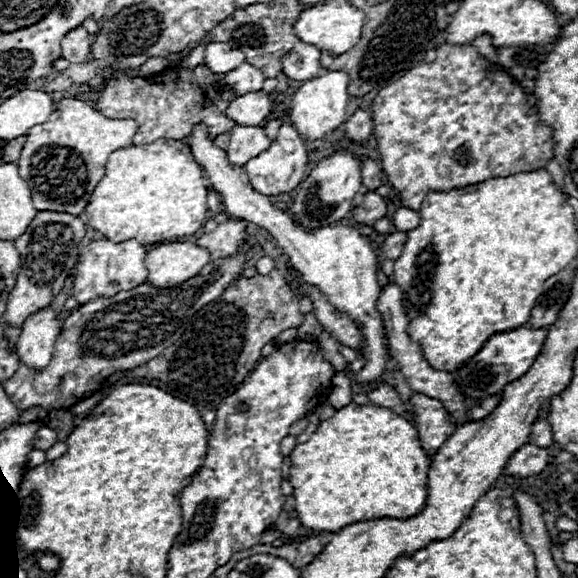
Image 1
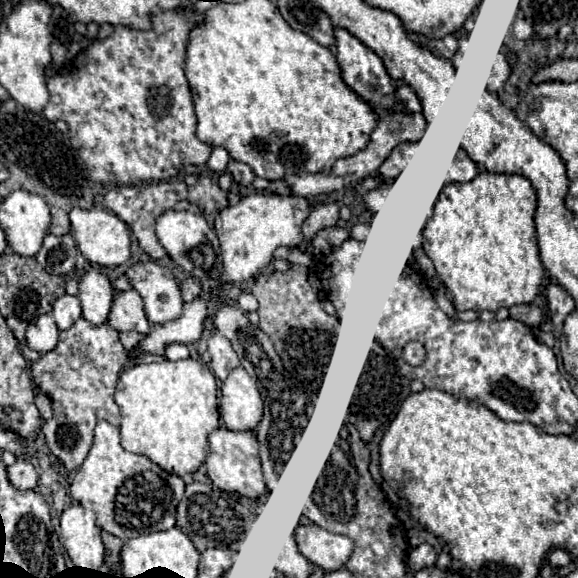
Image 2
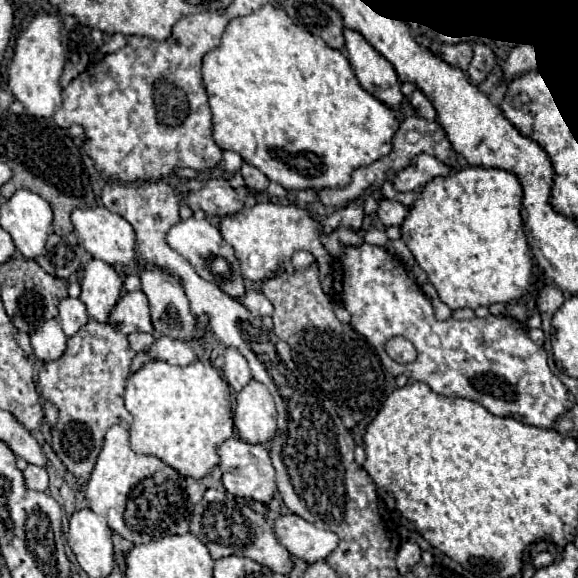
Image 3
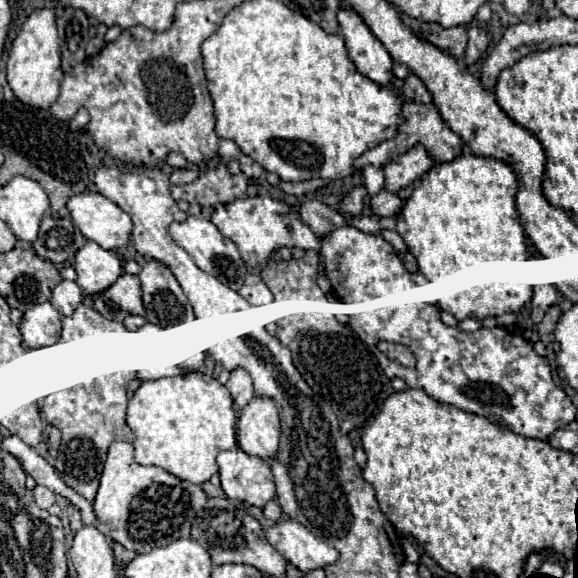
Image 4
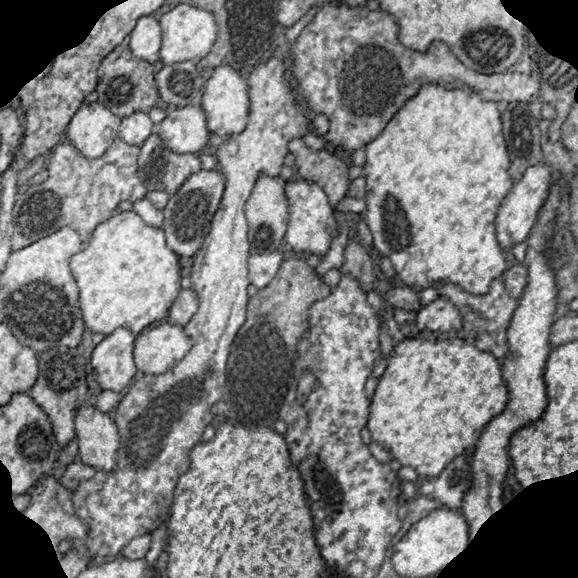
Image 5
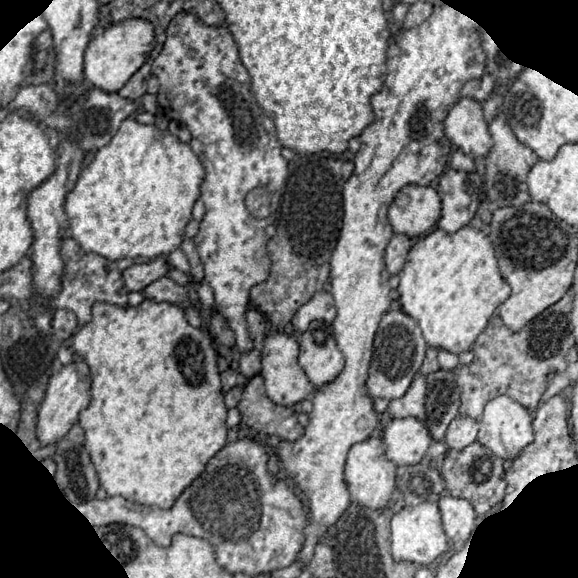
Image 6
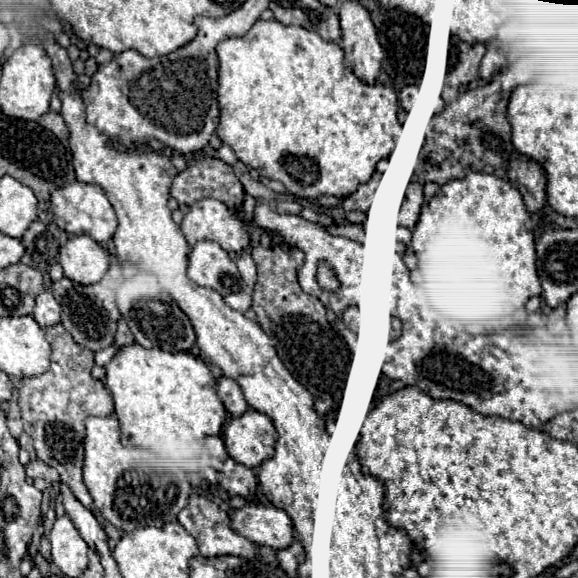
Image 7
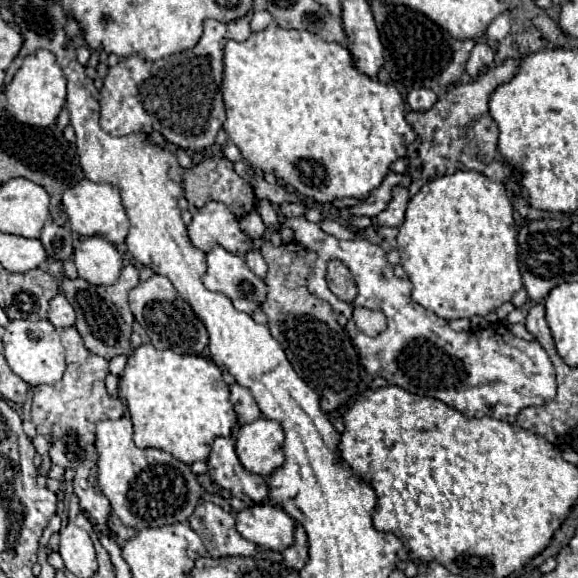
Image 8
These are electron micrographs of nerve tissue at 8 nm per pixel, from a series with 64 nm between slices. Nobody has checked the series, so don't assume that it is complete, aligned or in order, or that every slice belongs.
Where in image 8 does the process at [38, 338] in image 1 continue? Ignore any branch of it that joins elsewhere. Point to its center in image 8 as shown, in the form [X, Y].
[270, 527]

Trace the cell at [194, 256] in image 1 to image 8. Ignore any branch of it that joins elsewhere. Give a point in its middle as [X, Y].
[260, 447]

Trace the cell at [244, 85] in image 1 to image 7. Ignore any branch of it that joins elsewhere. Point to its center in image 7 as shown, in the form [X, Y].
[47, 311]

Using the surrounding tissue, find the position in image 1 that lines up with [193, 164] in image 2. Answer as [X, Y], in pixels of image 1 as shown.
[401, 193]

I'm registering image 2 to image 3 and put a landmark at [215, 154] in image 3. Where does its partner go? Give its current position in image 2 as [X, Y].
[204, 149]

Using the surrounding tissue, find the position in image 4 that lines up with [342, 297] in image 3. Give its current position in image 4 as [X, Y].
[341, 293]

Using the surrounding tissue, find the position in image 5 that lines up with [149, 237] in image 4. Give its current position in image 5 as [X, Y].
[239, 153]

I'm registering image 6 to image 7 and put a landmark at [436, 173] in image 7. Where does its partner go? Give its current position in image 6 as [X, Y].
[110, 274]

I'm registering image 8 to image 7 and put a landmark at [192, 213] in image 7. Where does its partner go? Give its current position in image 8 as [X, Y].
[203, 216]

